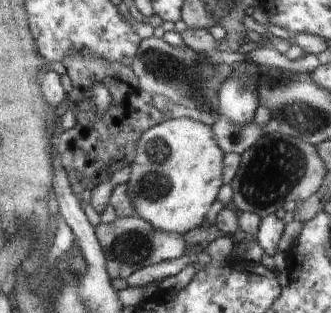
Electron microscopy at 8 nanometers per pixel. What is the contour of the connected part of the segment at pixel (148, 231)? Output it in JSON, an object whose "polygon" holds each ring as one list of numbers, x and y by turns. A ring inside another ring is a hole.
{"polygon":[[140,217,116,218,112,223,101,223,95,227,97,240,104,251,110,277,127,278,137,269,151,266,166,260,178,259,185,256,188,242,182,233,156,231,152,225]]}

